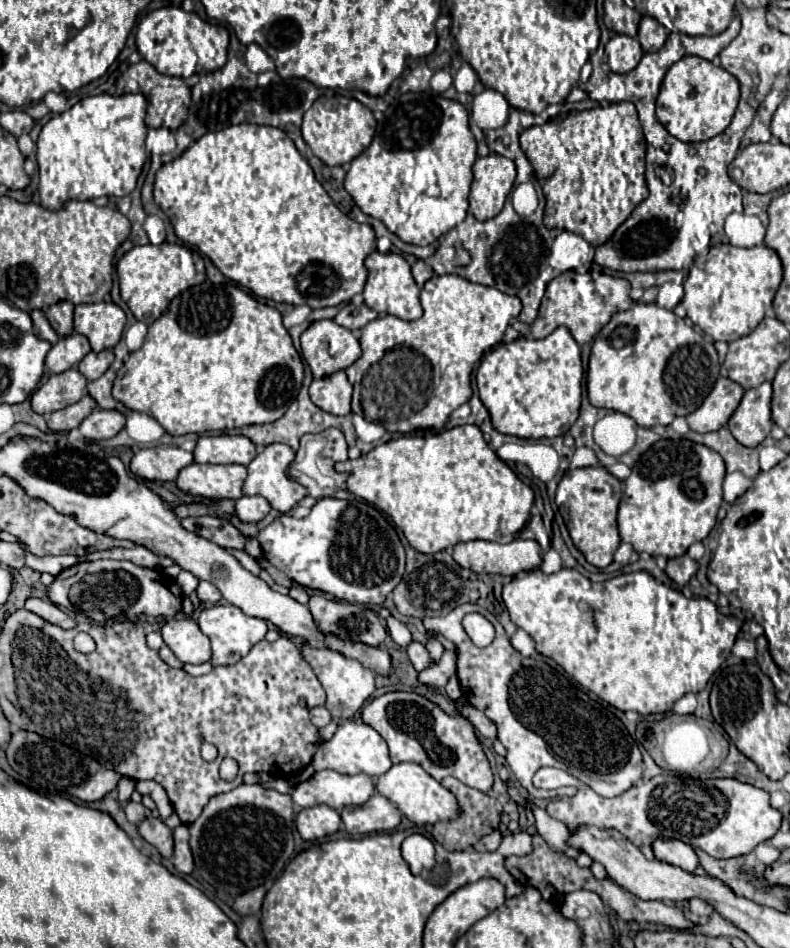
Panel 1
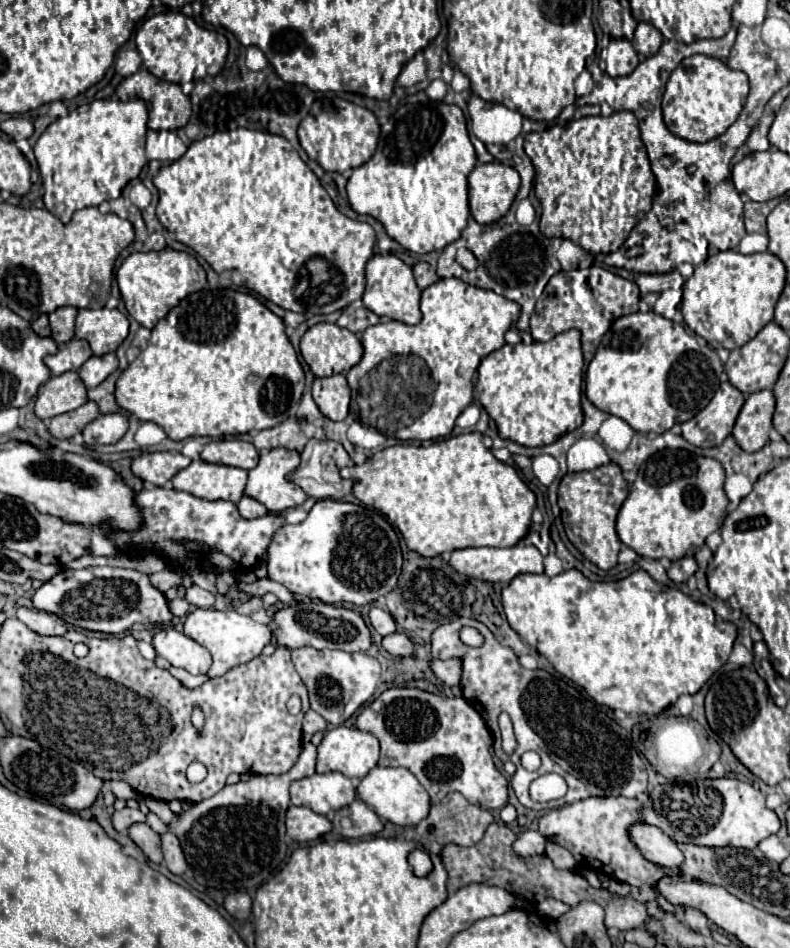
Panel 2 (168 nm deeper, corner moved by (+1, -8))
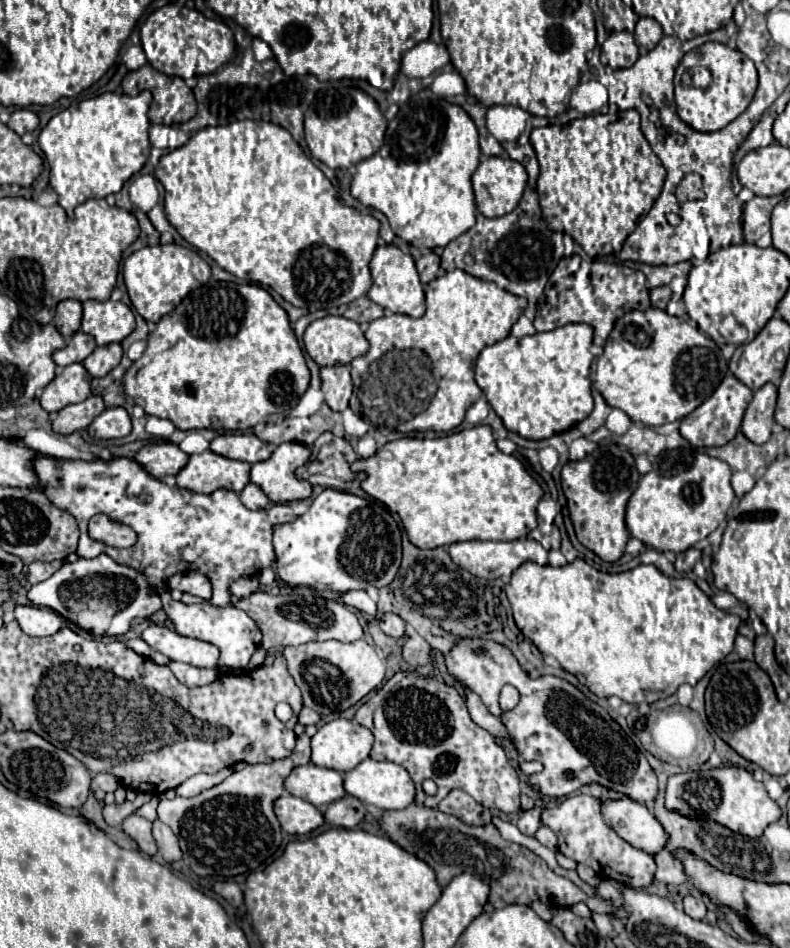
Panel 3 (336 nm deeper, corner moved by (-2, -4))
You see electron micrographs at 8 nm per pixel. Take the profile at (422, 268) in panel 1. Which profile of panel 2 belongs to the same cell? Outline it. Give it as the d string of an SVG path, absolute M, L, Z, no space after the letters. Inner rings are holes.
M419 261L419 263L413 265L413 273L415 273L415 281L417 281L419 289L425 289L425 287L433 285L439 279L437 273L431 269L431 265L423 263L423 261Z

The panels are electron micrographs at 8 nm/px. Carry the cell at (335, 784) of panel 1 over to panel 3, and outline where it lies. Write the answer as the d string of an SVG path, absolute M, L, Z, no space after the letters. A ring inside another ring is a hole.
M314 763L296 767L286 779L286 791L294 797L300 797L312 803L318 809L324 809L336 799L346 795L344 775L334 769L324 769Z

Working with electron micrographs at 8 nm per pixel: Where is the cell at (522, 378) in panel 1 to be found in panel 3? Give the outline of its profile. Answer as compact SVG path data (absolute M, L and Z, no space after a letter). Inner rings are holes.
M570 323L530 337L506 337L482 349L476 361L476 383L508 431L540 441L568 431L594 409L590 395L592 327Z

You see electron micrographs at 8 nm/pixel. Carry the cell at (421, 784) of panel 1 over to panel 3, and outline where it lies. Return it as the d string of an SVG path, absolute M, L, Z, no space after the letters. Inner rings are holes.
M374 759L362 761L358 767L354 767L354 771L346 773L344 787L350 795L360 799L362 803L380 807L384 811L402 811L416 801L416 787L412 777L402 765L390 761L374 761Z

